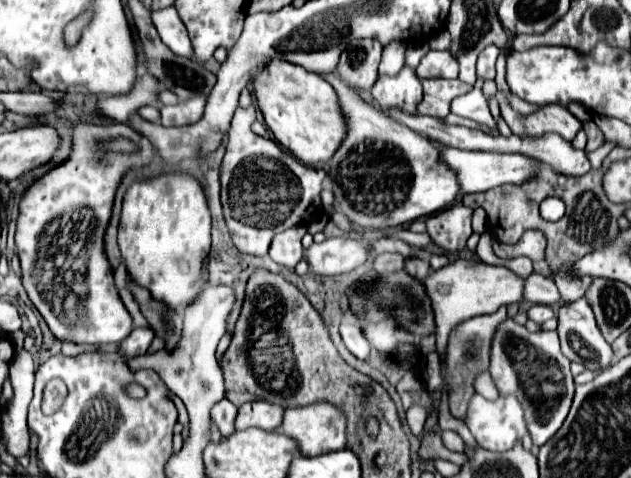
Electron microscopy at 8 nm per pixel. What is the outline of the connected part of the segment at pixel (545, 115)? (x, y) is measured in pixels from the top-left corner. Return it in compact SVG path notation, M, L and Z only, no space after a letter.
M498 91L496 99L500 103L502 109L502 117L508 123L508 127L512 129L514 135L518 137L542 137L546 133L558 133L564 139L572 141L576 137L576 133L582 129L582 123L562 105L546 105L540 111L532 113L532 115L518 115L518 111L514 111L508 103L508 95Z

